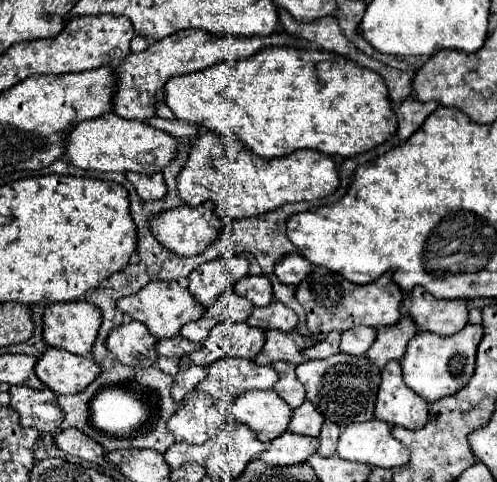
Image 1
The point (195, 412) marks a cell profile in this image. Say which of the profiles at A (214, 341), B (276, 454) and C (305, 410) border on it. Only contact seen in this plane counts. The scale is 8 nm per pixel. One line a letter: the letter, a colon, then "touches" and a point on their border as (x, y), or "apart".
A: apart
B: apart
C: apart

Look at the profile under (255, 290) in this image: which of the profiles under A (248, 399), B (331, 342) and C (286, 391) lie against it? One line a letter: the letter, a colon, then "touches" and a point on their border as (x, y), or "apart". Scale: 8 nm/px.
A: apart
B: apart
C: apart

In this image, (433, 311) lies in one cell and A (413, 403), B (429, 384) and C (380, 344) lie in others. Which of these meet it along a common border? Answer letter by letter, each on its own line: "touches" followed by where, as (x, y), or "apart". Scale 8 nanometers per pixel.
A: apart
B: touches (440, 334)
C: touches (412, 321)

